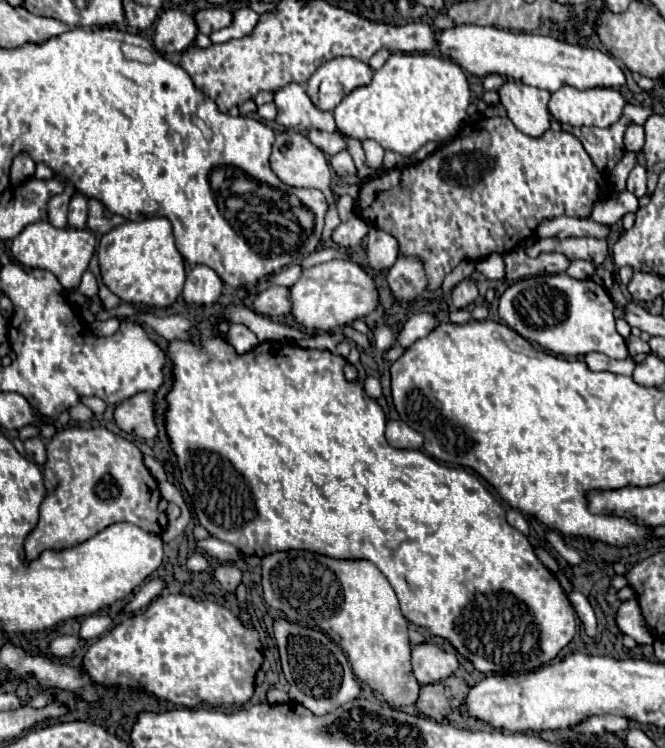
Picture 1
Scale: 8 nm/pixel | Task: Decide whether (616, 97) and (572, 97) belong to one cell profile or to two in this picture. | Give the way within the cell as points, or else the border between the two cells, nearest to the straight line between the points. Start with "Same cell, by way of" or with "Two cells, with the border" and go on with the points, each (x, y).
Same cell, by way of (594, 101)

